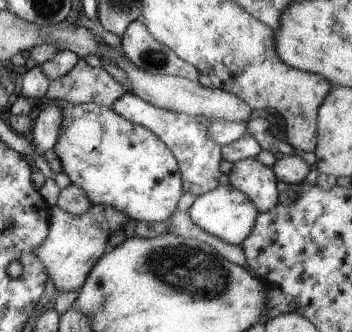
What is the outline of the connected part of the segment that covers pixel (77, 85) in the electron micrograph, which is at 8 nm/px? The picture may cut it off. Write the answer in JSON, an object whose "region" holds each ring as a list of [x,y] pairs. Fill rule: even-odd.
{"region":[[[84,58],[64,76],[51,80],[45,98],[50,103],[68,101],[72,104],[96,103],[111,107],[113,102],[127,90],[102,67],[88,65]]]}

